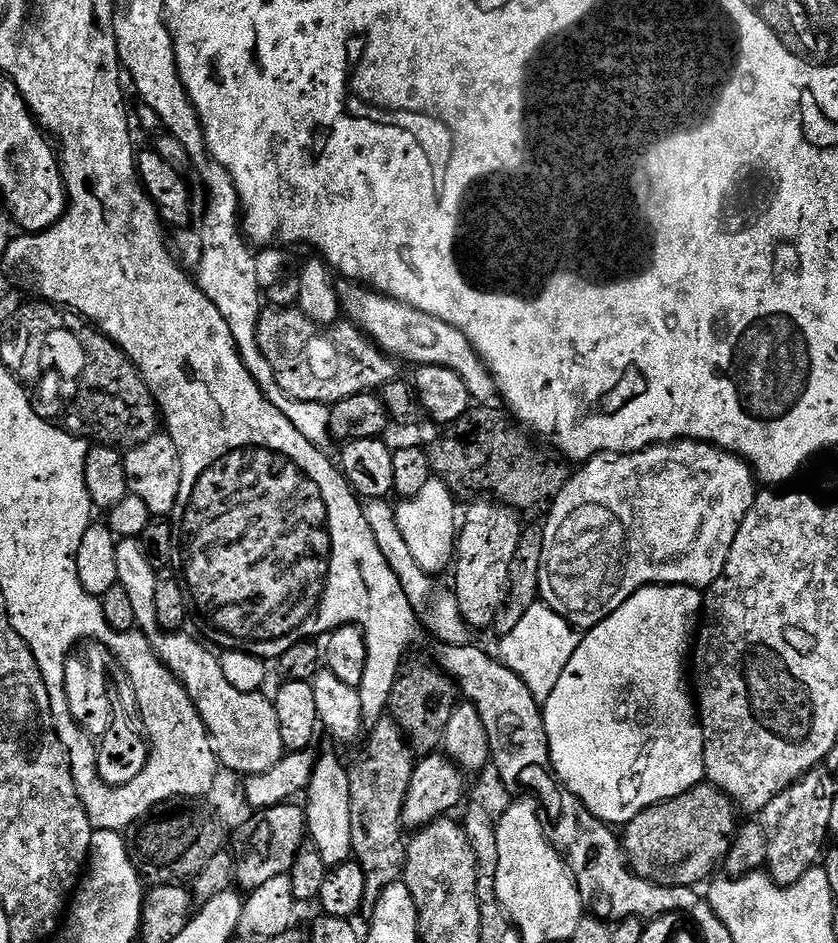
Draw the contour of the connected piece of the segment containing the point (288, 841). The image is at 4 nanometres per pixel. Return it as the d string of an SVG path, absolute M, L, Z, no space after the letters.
M296 802L261 808L253 816L256 817L252 820L252 833L248 836L252 845L248 848L248 858L244 864L242 862L242 884L244 880L248 890L255 890L258 886L270 882L270 878L289 875L310 832L310 817Z

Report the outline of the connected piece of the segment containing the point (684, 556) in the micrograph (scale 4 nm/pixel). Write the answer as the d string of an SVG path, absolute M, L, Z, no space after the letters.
M677 440L671 444L656 444L653 448L644 448L641 452L603 452L583 461L580 468L569 475L566 486L559 494L552 507L546 513L548 522L543 527L544 533L544 569L540 575L541 593L552 591L551 599L555 607L567 616L569 624L577 630L587 630L610 618L622 602L626 602L635 592L643 588L681 584L691 588L707 590L720 577L726 566L726 558L730 554L730 546L734 546L734 538L746 518L746 514L754 506L758 491L758 476L751 463L743 456L718 448L715 444L706 444L703 440Z

